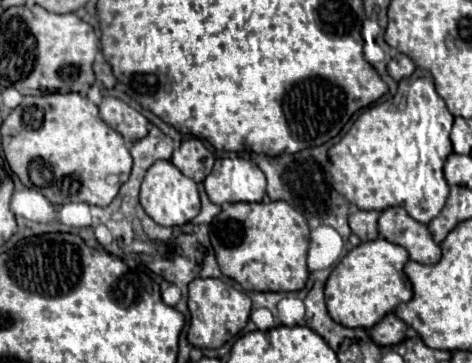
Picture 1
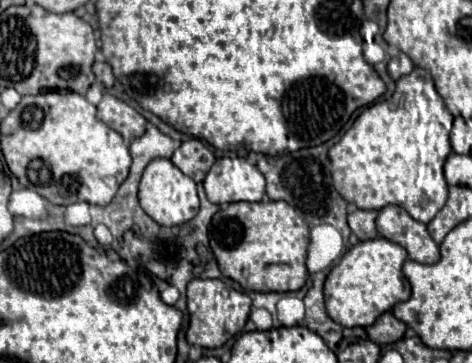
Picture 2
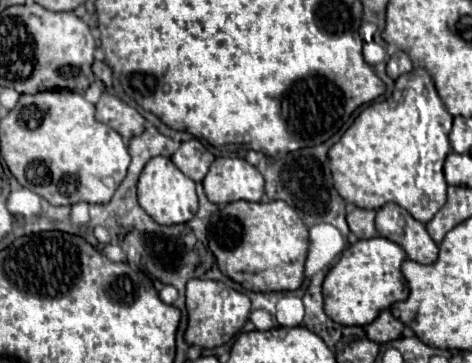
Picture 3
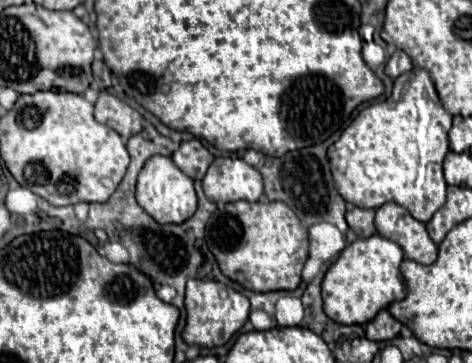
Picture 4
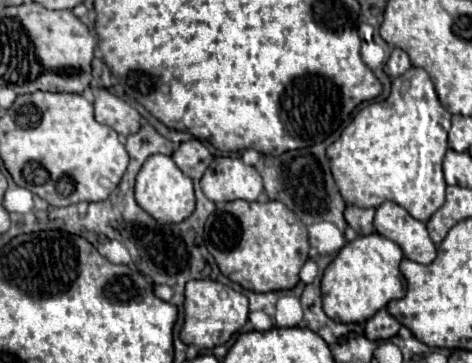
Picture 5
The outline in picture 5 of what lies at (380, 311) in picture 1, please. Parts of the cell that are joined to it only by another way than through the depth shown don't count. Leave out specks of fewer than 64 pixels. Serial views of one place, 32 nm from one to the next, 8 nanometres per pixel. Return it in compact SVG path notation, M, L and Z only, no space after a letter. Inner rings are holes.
M372 232L368 236L358 236L352 242L346 242L336 258L326 266L322 274L322 302L324 312L338 322L366 322L390 300L404 296L404 280L400 274L400 260L404 258L398 244Z

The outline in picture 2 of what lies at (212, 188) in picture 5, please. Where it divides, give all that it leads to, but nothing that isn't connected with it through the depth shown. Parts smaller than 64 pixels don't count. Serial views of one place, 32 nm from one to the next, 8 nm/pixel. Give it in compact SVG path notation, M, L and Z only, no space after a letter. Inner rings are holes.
M218 158L204 178L210 202L260 202L266 180L262 172L244 158Z

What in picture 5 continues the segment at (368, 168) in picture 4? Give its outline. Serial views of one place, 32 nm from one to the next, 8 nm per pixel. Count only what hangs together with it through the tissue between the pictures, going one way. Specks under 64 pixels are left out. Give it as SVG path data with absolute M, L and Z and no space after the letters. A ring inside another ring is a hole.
M412 66L404 76L392 80L392 92L384 102L372 102L364 106L344 128L340 138L332 146L328 146L330 170L340 194L346 202L360 208L376 208L382 202L390 200L408 210L412 218L426 222L444 204L446 182L442 176L442 158L448 150L448 128L450 112L442 108L428 72Z

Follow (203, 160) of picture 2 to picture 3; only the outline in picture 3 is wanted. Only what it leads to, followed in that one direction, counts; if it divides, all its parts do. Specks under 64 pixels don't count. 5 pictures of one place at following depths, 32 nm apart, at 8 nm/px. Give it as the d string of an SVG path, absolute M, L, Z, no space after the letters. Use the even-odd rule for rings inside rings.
M196 138L182 142L182 146L172 156L172 162L194 182L200 182L206 176L212 160L214 160L212 152Z

